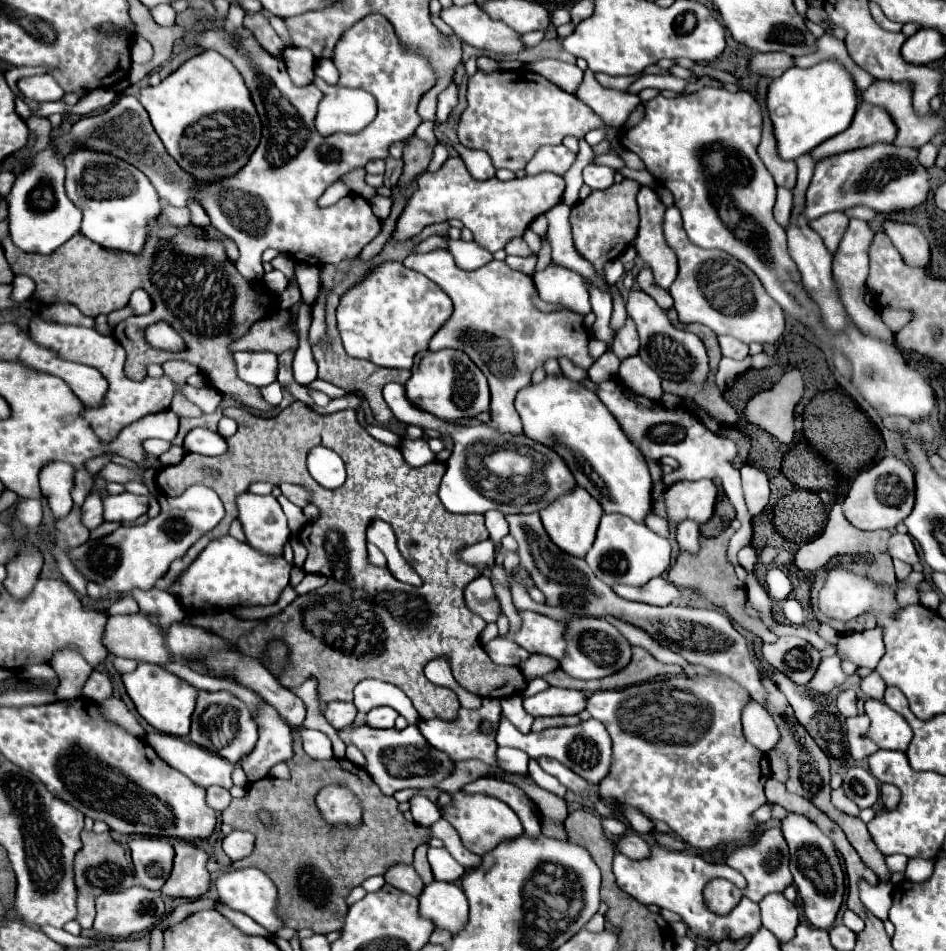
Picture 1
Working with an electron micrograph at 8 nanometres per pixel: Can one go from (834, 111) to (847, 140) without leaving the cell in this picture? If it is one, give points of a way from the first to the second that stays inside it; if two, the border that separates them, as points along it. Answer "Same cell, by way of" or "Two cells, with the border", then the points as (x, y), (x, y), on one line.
Two cells, with the border (808, 154), (813, 148), (822, 144), (825, 140), (840, 134), (851, 125), (859, 101)

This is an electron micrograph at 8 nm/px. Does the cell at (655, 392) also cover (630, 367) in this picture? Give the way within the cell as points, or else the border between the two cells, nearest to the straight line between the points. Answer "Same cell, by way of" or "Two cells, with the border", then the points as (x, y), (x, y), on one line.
Same cell, by way of (639, 385)

